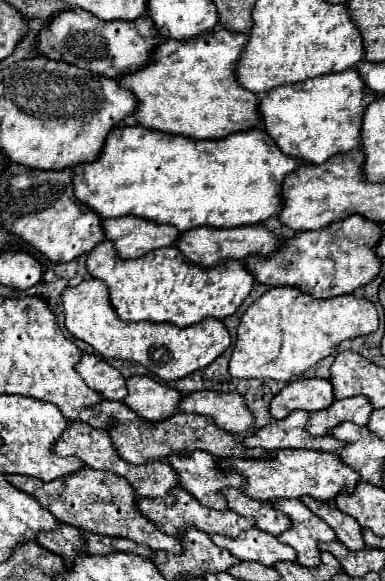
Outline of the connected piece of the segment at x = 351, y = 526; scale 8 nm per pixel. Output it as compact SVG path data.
M303 496L301 502L303 502L313 514L317 514L319 518L323 518L323 520L335 530L339 542L343 542L349 550L357 552L357 550L365 548L365 542L363 542L363 536L361 536L361 526L359 526L359 522L357 522L353 516L343 514L343 512L337 508L335 500L323 502L323 500L315 500L315 498Z

